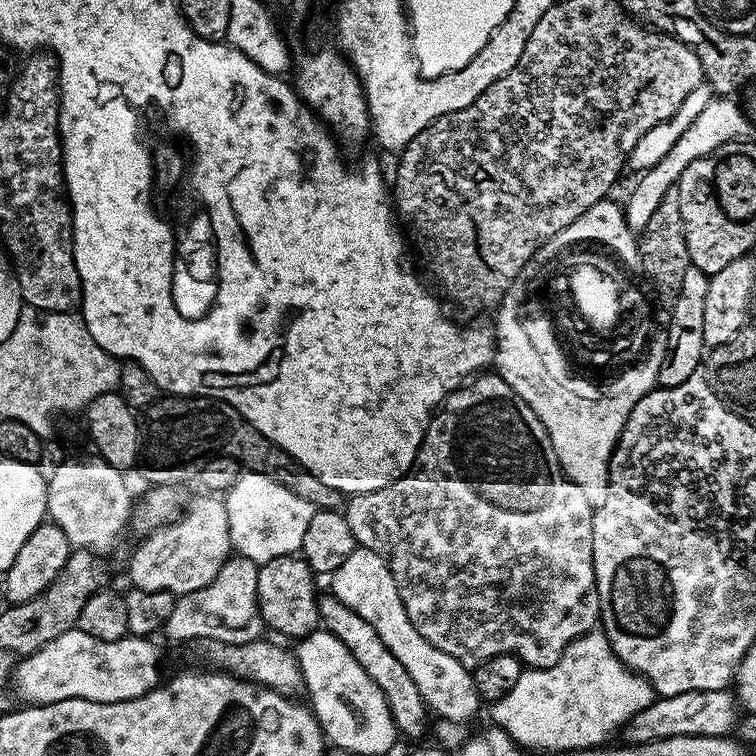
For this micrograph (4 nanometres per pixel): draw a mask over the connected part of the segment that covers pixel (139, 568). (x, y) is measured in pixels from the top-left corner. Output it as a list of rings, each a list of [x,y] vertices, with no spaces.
[[[199,495],[187,501],[175,522],[162,526],[139,541],[140,545],[128,560],[131,587],[162,590],[182,597],[214,582],[218,570],[222,570],[234,552],[230,542],[230,518],[226,518],[226,506],[219,495]]]

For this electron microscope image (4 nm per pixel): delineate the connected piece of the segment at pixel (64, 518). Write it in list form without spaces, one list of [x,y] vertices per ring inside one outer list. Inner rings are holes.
[[[68,458],[58,466],[58,470],[54,470],[54,478],[46,481],[48,485],[47,519],[60,527],[73,549],[94,552],[97,556],[104,558],[107,557],[107,552],[114,551],[123,542],[124,531],[127,533],[130,528],[134,503],[134,492],[132,496],[124,476],[125,473],[121,469],[110,466],[99,458],[93,458],[93,460]]]

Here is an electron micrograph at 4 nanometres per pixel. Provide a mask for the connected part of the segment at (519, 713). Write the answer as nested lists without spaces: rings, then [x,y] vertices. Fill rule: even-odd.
[[[593,630],[587,632],[585,636],[580,636],[570,645],[562,654],[562,658],[558,658],[558,662],[554,662],[554,666],[549,668],[528,668],[521,671],[518,682],[510,690],[510,694],[506,694],[506,698],[501,700],[491,701],[490,708],[492,708],[491,723],[495,727],[500,728],[506,734],[510,734],[510,738],[520,745],[521,749],[528,750],[528,748],[537,748],[540,752],[568,752],[574,754],[579,748],[599,748],[607,745],[608,740],[612,735],[619,733],[624,727],[624,723],[629,720],[634,714],[638,714],[638,710],[642,710],[650,702],[650,692],[646,687],[645,681],[636,673],[628,671],[623,664],[620,663],[615,654],[612,653],[612,644],[604,635],[603,631]]]

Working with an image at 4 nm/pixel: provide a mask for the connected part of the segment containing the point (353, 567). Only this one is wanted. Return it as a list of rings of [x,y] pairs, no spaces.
[[[356,547],[350,558],[346,558],[346,562],[342,562],[342,566],[331,573],[330,580],[331,595],[346,602],[346,606],[350,606],[354,614],[362,614],[362,618],[366,618],[366,622],[370,622],[370,626],[378,630],[378,638],[382,638],[390,654],[394,654],[394,658],[398,658],[398,662],[406,666],[410,678],[414,678],[414,686],[418,686],[418,694],[422,694],[424,703],[439,719],[468,722],[482,707],[471,671],[462,662],[450,658],[450,654],[438,650],[438,646],[430,646],[430,642],[426,642],[426,638],[422,638],[422,634],[414,630],[406,614],[406,606],[402,606],[402,598],[390,570],[384,559],[374,554],[374,550]]]

